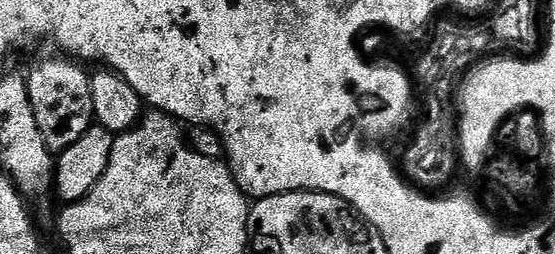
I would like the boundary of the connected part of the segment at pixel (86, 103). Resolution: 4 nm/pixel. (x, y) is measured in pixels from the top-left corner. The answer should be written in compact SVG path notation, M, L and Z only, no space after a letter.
M65 56L50 57L42 61L26 77L28 99L32 99L32 111L36 111L36 123L55 150L72 147L95 124L92 101L91 74L77 60Z

